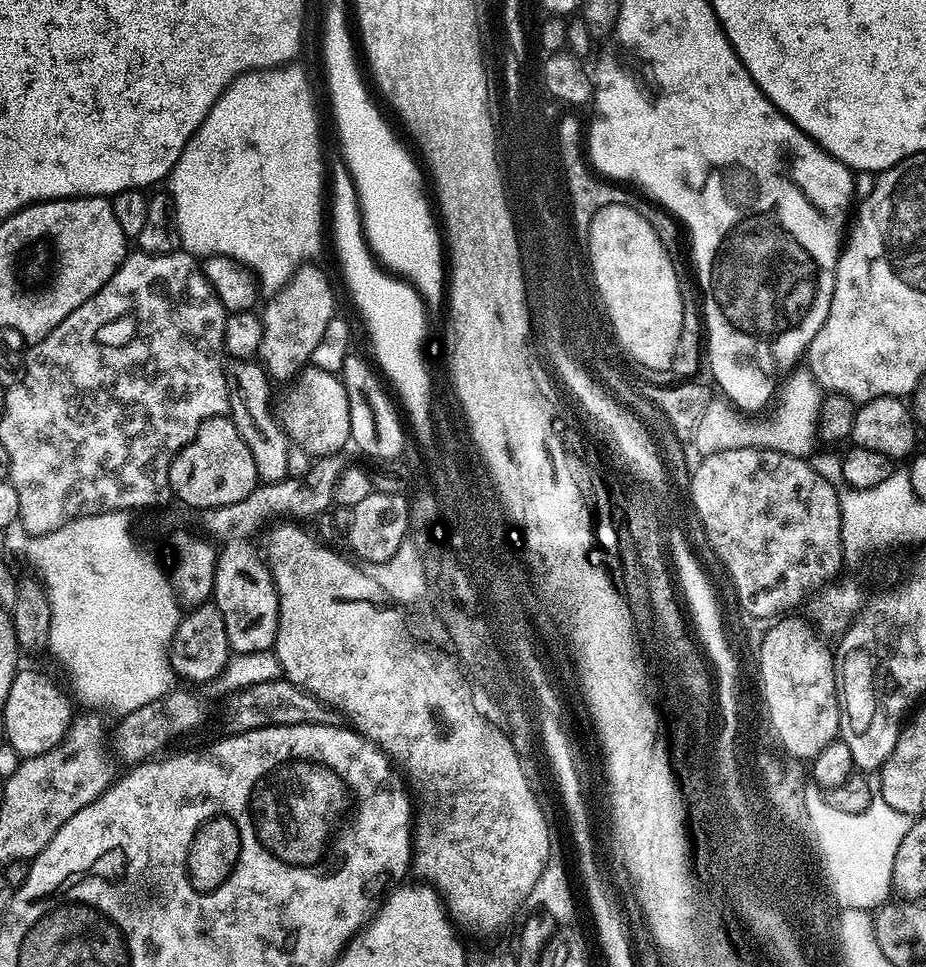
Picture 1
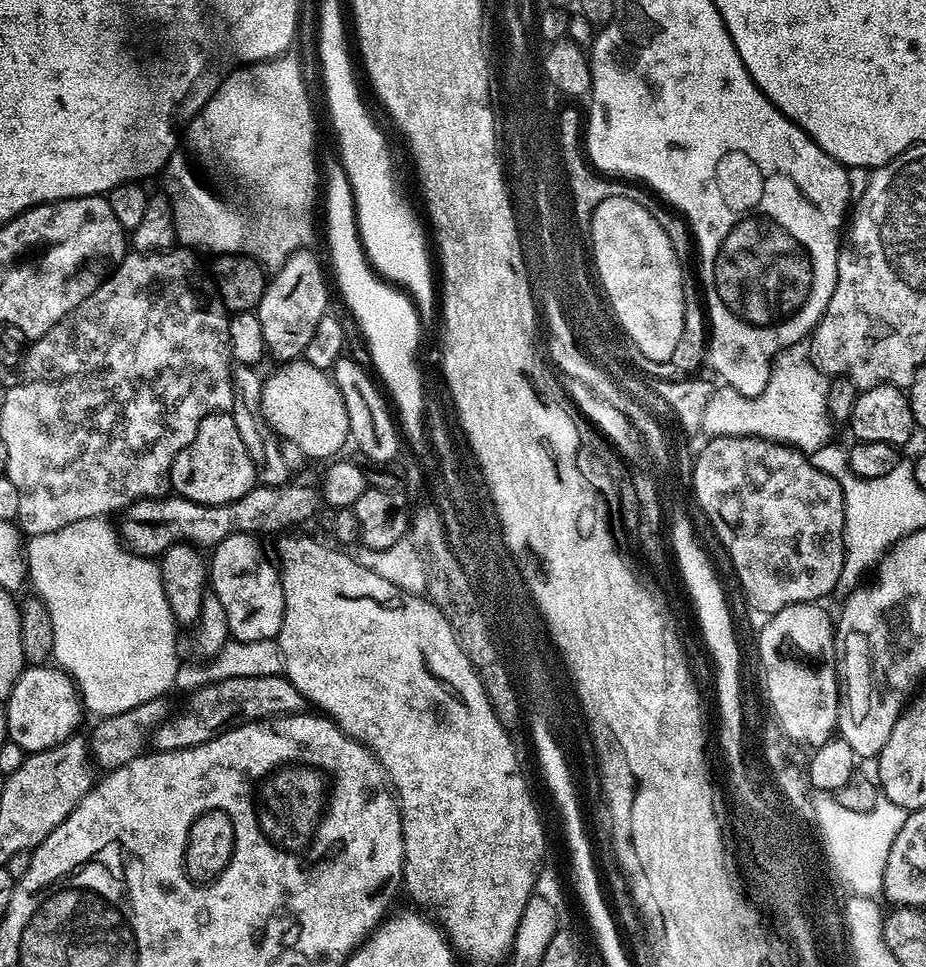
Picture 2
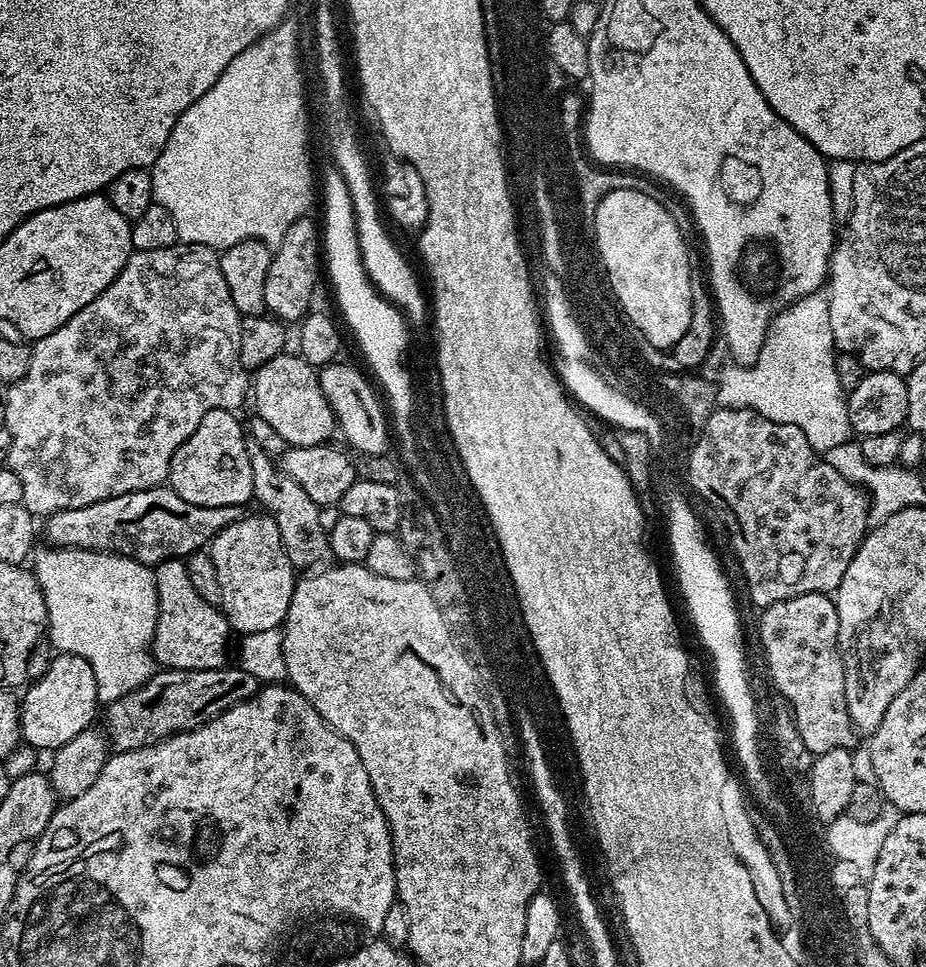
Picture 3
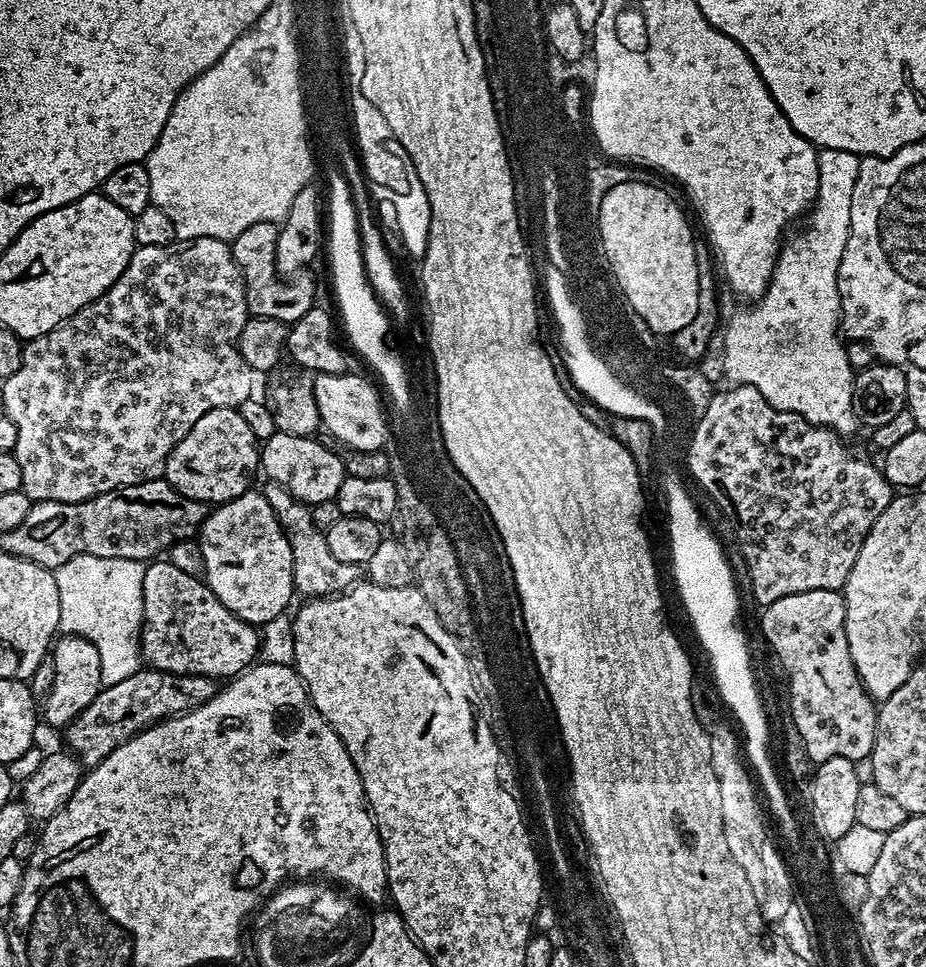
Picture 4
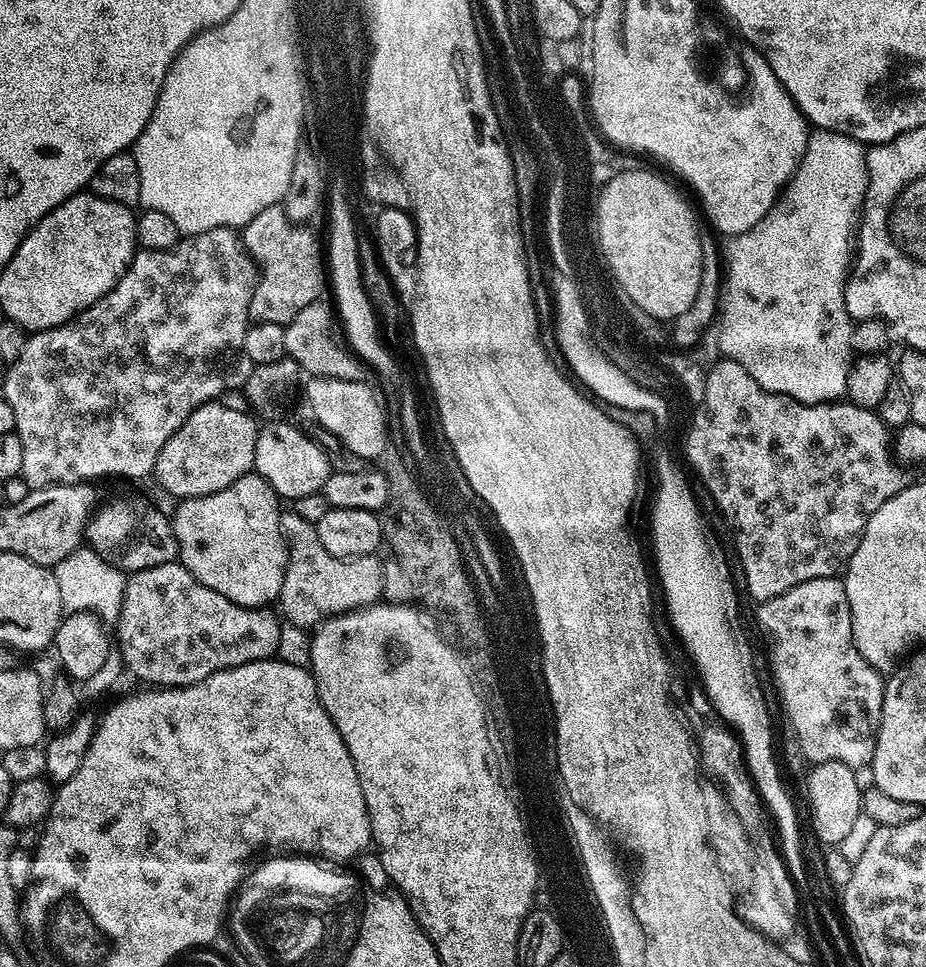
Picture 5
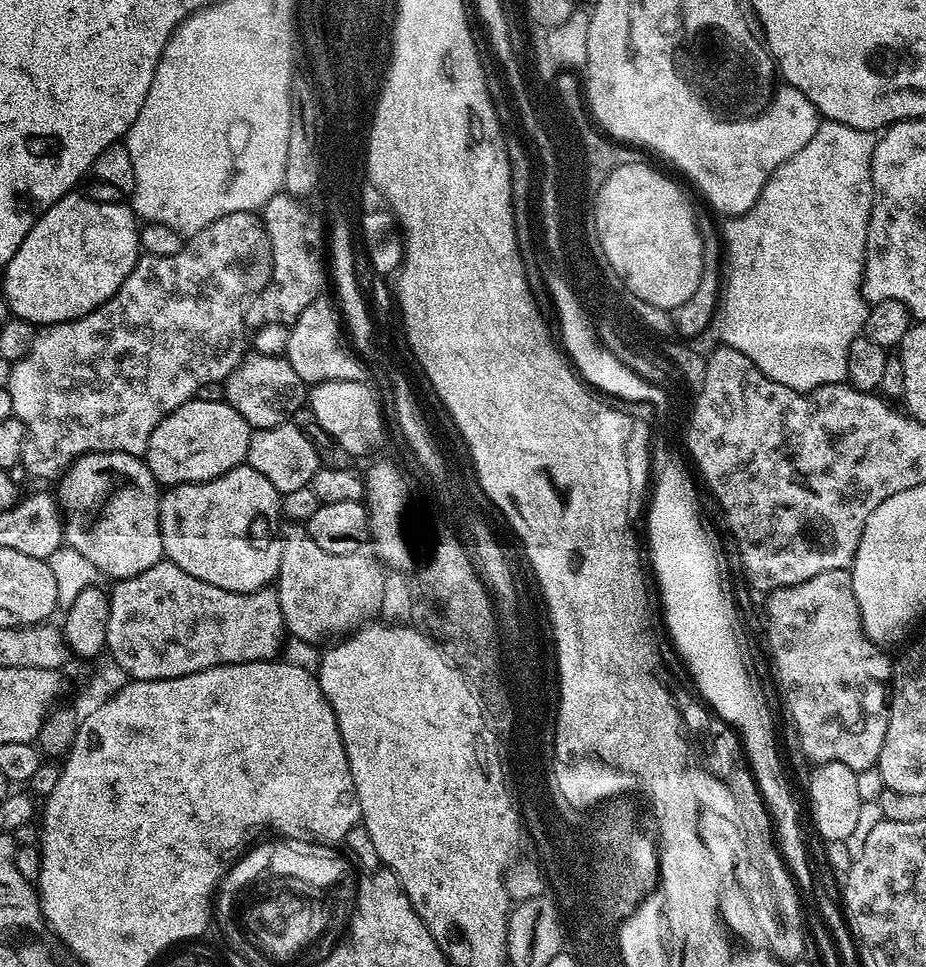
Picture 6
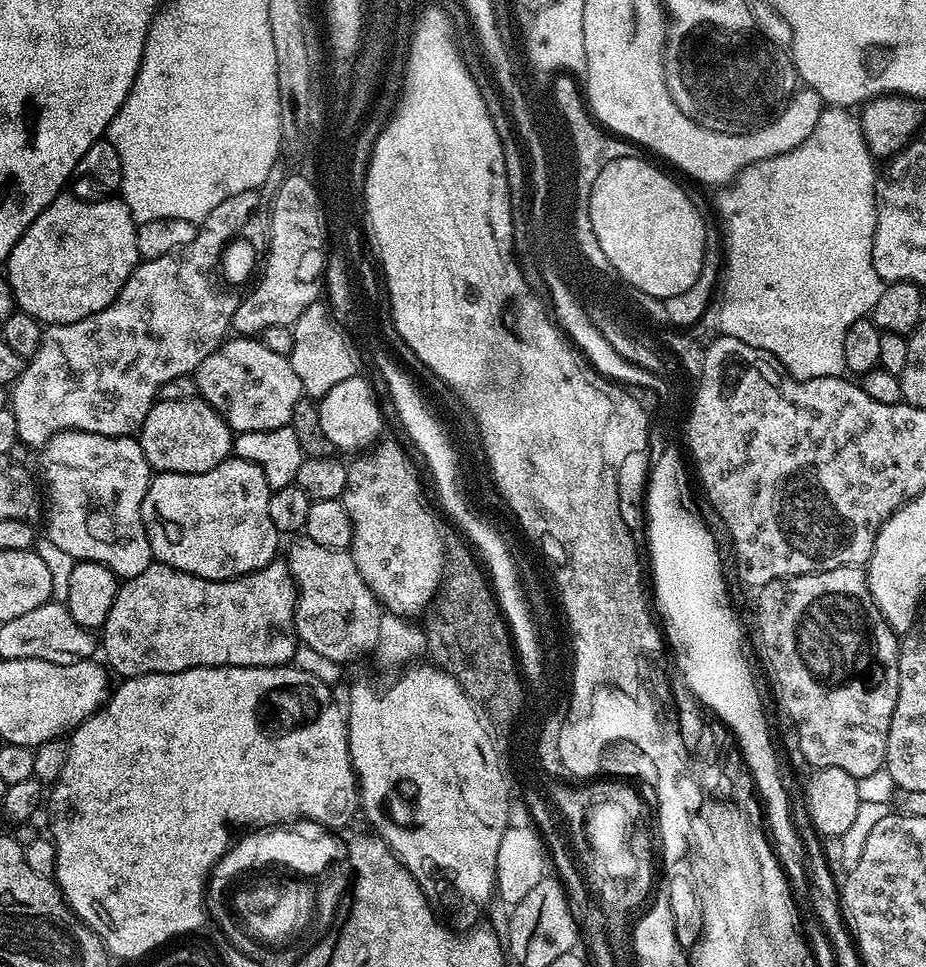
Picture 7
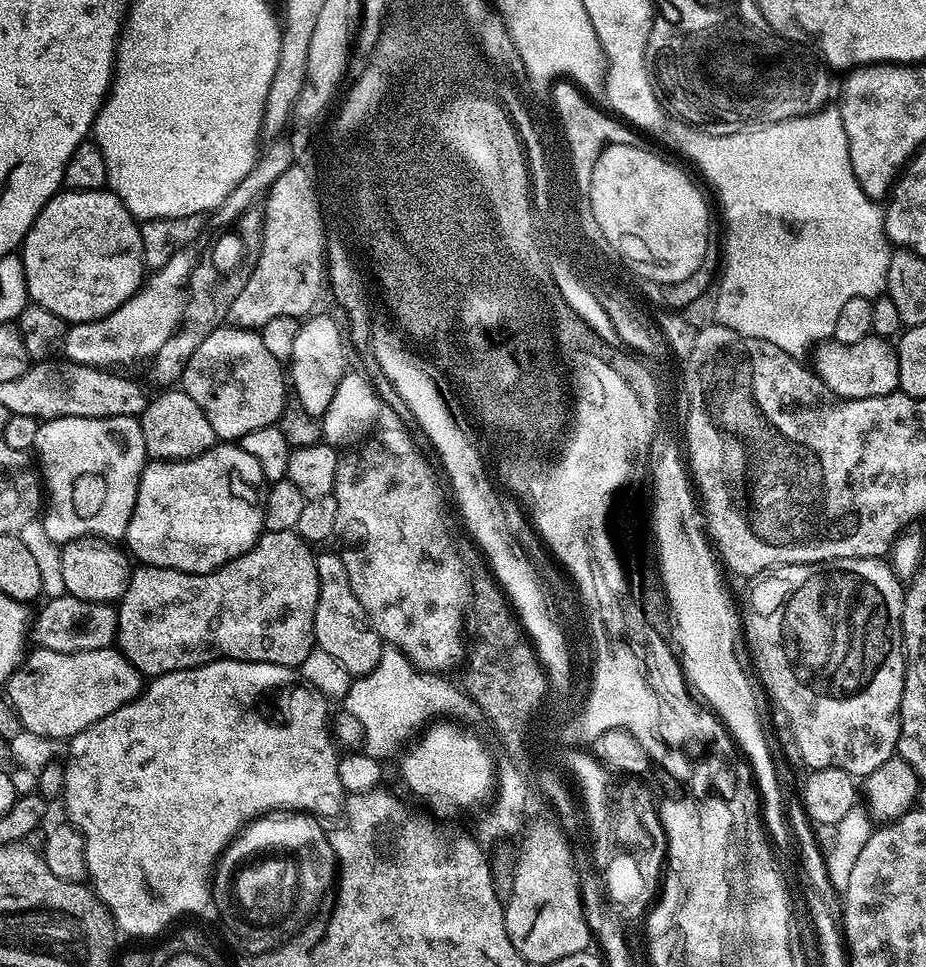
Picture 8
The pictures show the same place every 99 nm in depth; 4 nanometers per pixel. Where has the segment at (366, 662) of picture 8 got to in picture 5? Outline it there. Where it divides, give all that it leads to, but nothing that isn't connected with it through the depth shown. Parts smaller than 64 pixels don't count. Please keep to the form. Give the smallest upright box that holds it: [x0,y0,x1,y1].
[278,510,384,630]

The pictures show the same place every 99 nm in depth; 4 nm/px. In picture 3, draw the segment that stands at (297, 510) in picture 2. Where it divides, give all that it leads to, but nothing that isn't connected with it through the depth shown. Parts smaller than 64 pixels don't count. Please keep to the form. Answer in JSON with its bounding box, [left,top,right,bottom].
[47,486,246,566]

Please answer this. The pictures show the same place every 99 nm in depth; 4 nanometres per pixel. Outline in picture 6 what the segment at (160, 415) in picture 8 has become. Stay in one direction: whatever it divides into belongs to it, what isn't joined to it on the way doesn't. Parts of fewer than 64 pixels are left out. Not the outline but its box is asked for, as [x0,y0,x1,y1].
[146,399,254,484]

